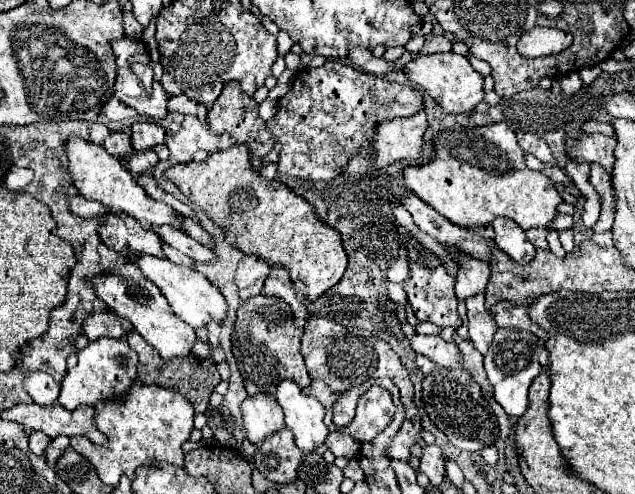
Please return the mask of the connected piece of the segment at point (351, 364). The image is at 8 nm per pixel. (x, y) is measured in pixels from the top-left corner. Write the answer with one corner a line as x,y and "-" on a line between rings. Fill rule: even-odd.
337,285
333,289
327,289
317,301
311,301
307,307
311,311
311,317
309,317
309,321
305,325
305,333
301,337
301,349
329,349
329,351
325,351
325,357
315,355
315,363
327,363
327,367
335,367
335,365
339,365
339,367
337,367
337,375
329,377
327,387
305,387
303,393
319,399
325,405
324,423
329,431
335,431
333,403
341,397
341,393
345,393
353,385
359,385
367,379
377,379
377,377
381,377
381,373
385,373
385,377
393,379
393,383
399,387
401,403
405,407
405,421
403,421
401,429
397,431
397,435
393,437
393,441
389,441
389,449
385,449
385,451
389,453
391,459
407,461
409,447
417,441
417,435
421,435
421,417
413,403
413,383
409,381
409,371
403,367
397,353
387,345
387,341
369,333
369,329
355,327
355,315
357,315
355,307
359,307
359,305
351,305
351,301
337,301

